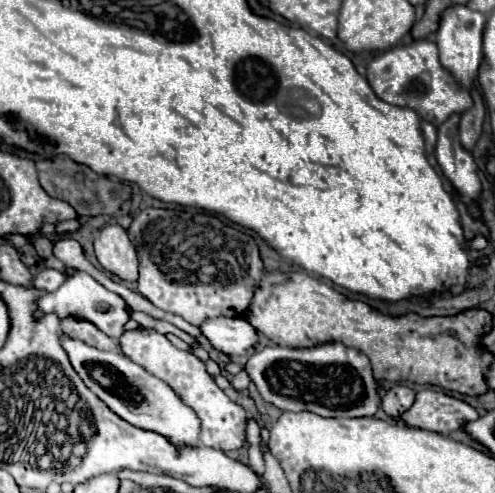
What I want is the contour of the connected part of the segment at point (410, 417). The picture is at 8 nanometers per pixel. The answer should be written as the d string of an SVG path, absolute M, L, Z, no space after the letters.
M420 390L414 404L400 416L400 420L406 426L448 434L464 428L466 422L478 420L478 412L454 396L434 390Z

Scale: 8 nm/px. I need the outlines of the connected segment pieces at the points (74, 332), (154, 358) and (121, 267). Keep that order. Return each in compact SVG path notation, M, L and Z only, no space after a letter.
M66 316L60 322L60 328L62 328L64 334L78 338L78 340L84 340L90 346L96 346L96 348L102 348L102 350L116 350L116 340L106 336L104 332L100 332L92 322L78 320L74 316Z
M140 326L136 330L126 330L118 342L120 342L120 350L126 358L140 364L146 372L164 380L180 396L180 400L196 412L196 416L202 422L200 442L204 446L224 450L224 452L240 450L244 446L244 442L246 442L246 410L242 406L238 406L236 402L232 402L224 394L224 390L220 390L214 384L214 380L206 372L206 364L198 356L194 356L188 350L176 348L164 334L144 328L144 326Z
M104 226L100 236L94 240L94 252L106 272L128 282L138 280L138 254L122 226Z

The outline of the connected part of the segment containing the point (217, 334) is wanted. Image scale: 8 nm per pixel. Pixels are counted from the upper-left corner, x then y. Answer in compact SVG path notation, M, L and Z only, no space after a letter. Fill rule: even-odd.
M220 316L214 320L206 320L206 324L202 324L200 328L204 336L228 356L246 354L252 346L258 344L258 332L242 316Z

